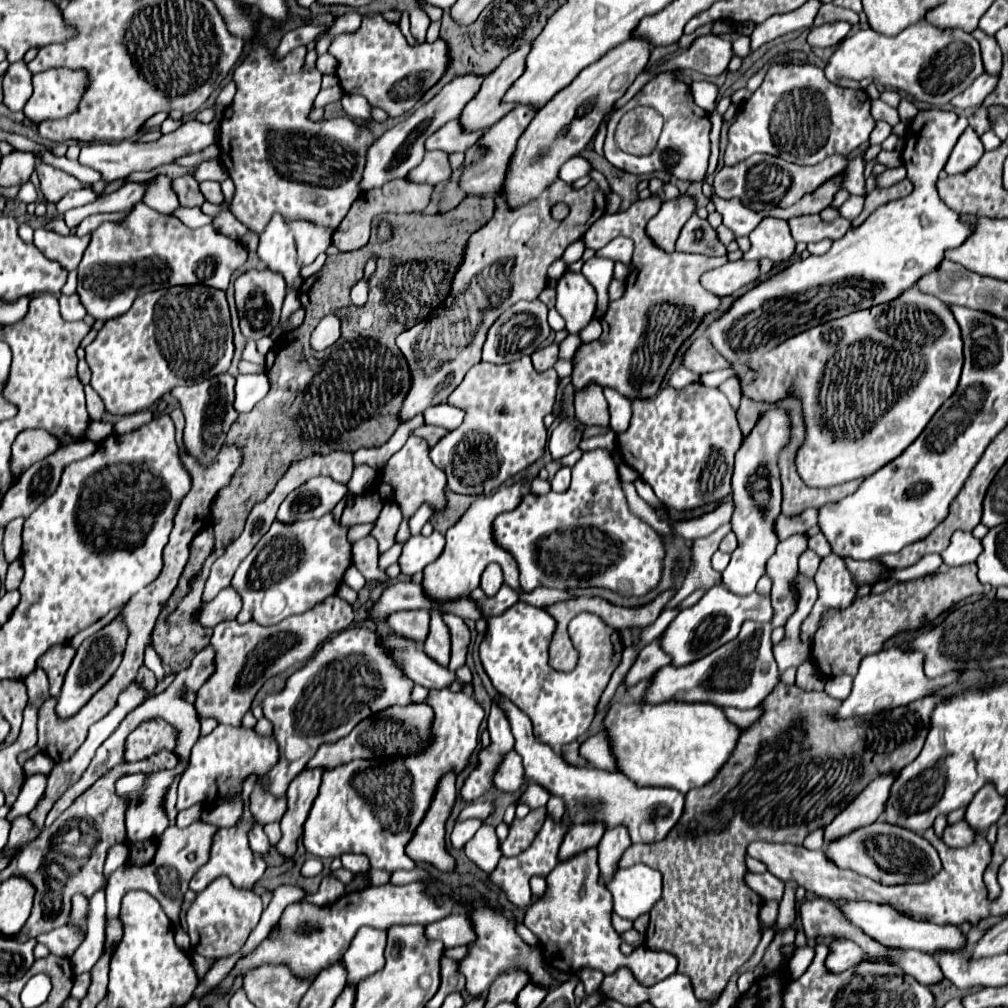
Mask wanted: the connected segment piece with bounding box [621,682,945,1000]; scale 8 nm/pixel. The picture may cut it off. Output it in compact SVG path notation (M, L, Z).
M779 682L777 690L763 702L765 714L761 722L741 734L741 746L737 746L737 754L733 754L729 766L709 786L687 794L685 810L677 826L657 844L631 844L623 854L621 868L643 862L663 874L663 898L651 910L645 946L677 956L677 972L691 978L695 996L701 1000L717 1000L727 980L751 958L759 944L759 910L763 898L745 884L745 876L749 874L745 864L747 846L755 840L803 844L809 832L827 826L879 774L899 772L911 764L925 744L931 714L941 702L945 702L943 696L927 696L879 714L833 718L831 710L837 710L841 700L825 692L807 692L799 686Z

